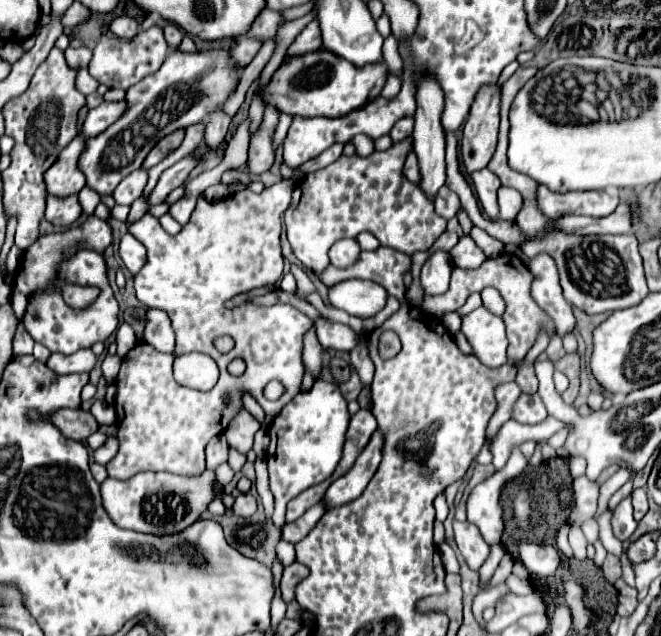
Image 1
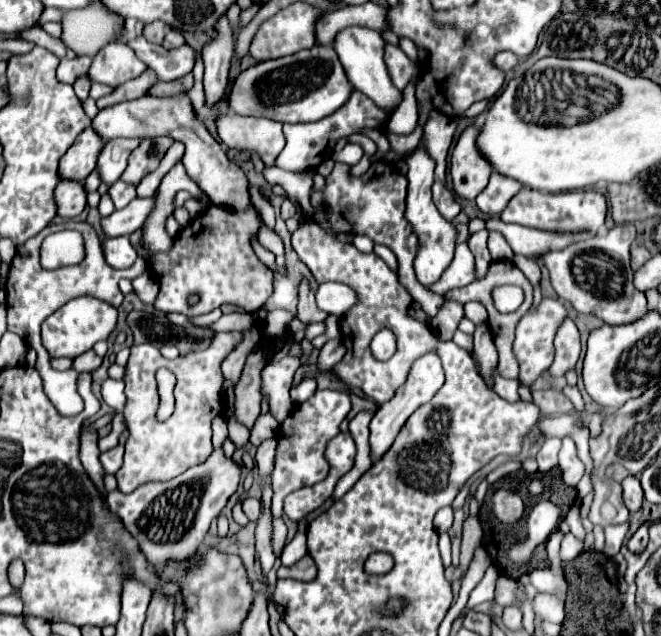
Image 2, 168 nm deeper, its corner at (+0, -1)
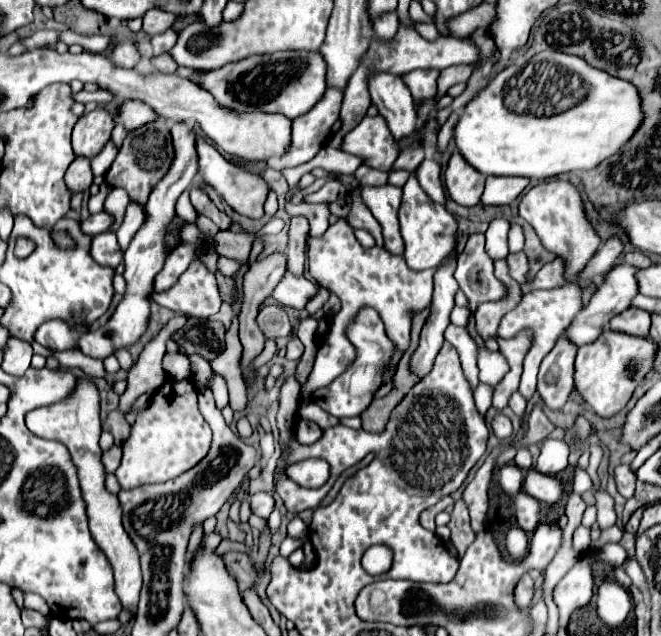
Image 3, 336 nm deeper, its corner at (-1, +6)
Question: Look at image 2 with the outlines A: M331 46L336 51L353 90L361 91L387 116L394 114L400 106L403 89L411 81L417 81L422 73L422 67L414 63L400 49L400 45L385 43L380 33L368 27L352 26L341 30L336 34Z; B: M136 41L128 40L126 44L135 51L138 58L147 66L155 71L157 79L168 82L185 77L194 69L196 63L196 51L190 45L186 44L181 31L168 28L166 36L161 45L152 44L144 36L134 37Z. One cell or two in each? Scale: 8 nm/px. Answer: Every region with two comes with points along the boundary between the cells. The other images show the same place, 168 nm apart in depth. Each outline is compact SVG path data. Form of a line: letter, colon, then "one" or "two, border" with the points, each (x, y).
A: two, border (385, 43), (383, 46), (383, 60), (391, 82), (402, 91)
B: two, border (161, 43), (166, 49), (185, 44)

